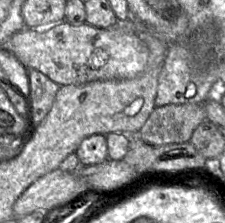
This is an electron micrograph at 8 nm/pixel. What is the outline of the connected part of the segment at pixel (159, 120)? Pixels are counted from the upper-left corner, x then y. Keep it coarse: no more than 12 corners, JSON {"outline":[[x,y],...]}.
{"outline":[[203,103],[152,110],[138,134],[152,146],[186,143]]}

